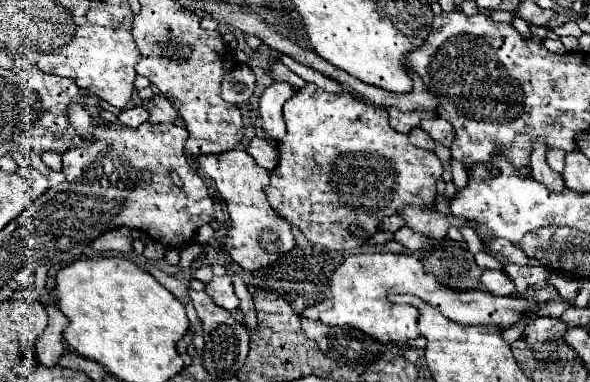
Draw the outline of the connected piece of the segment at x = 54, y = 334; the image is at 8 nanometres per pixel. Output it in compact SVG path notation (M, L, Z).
M46 306L48 312L48 328L42 332L42 336L36 340L36 354L42 366L58 366L62 354L64 354L64 340L62 340L62 328L68 324L66 316L56 306Z

